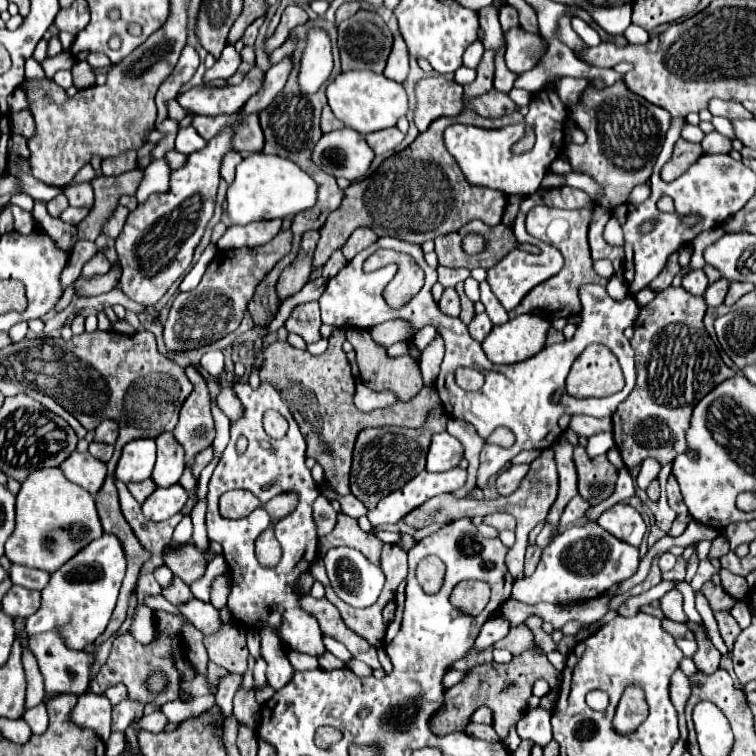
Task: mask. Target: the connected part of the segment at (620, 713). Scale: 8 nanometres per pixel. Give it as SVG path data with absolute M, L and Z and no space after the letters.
M629 684L623 692L623 698L619 700L613 726L619 730L619 734L627 734L635 730L643 720L647 718L647 700L643 688Z

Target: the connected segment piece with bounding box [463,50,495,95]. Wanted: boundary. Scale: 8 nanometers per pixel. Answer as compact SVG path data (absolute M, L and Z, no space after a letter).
M485 50L483 60L481 60L479 66L477 66L475 82L463 86L464 95L482 95L493 88L495 70L493 54L495 54L493 50Z

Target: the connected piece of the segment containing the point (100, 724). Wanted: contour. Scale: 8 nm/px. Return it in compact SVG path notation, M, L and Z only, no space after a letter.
M93 692L79 696L69 718L81 728L91 728L103 742L107 742L111 732L111 702L105 696L97 696Z

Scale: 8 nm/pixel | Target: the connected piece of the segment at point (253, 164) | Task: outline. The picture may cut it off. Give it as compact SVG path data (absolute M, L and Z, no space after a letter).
M257 152L243 158L243 162L237 166L235 182L227 190L227 202L229 202L229 208L227 208L229 216L237 226L257 222L257 220L295 216L315 206L317 184L309 174L305 174L291 160Z

